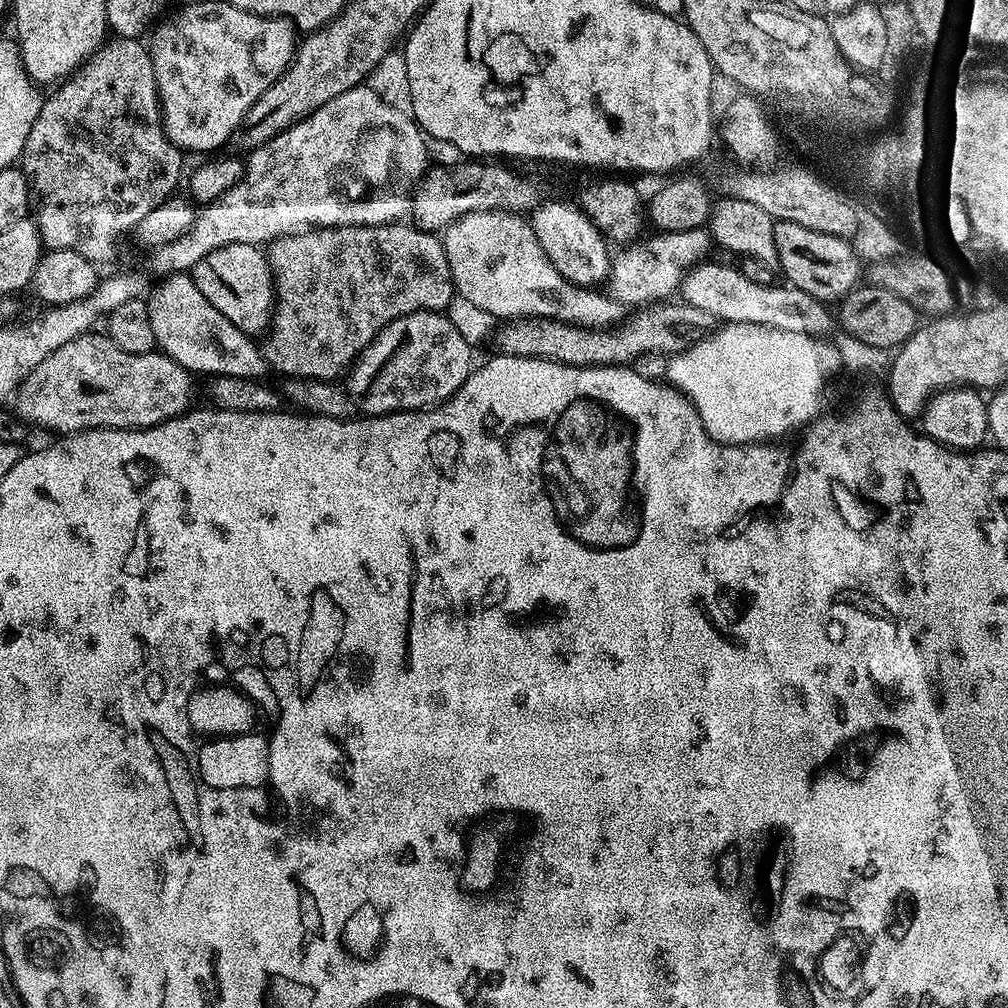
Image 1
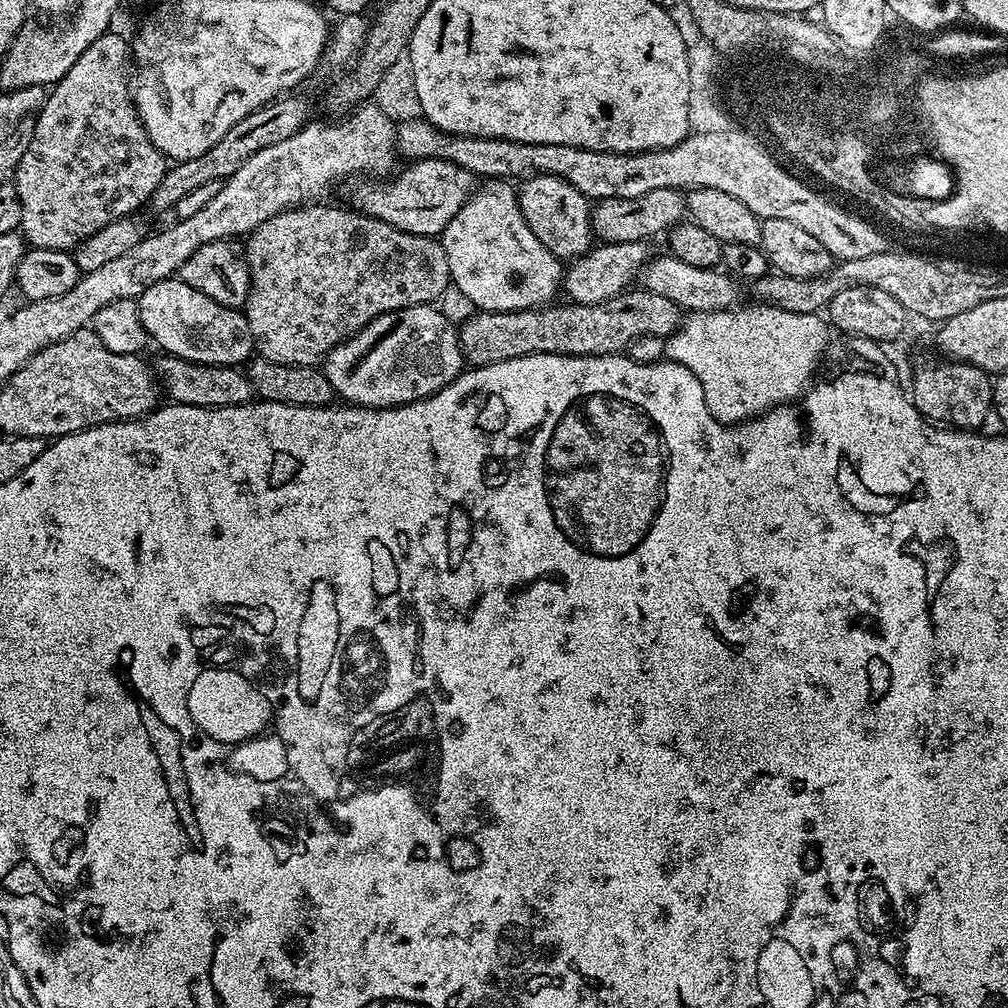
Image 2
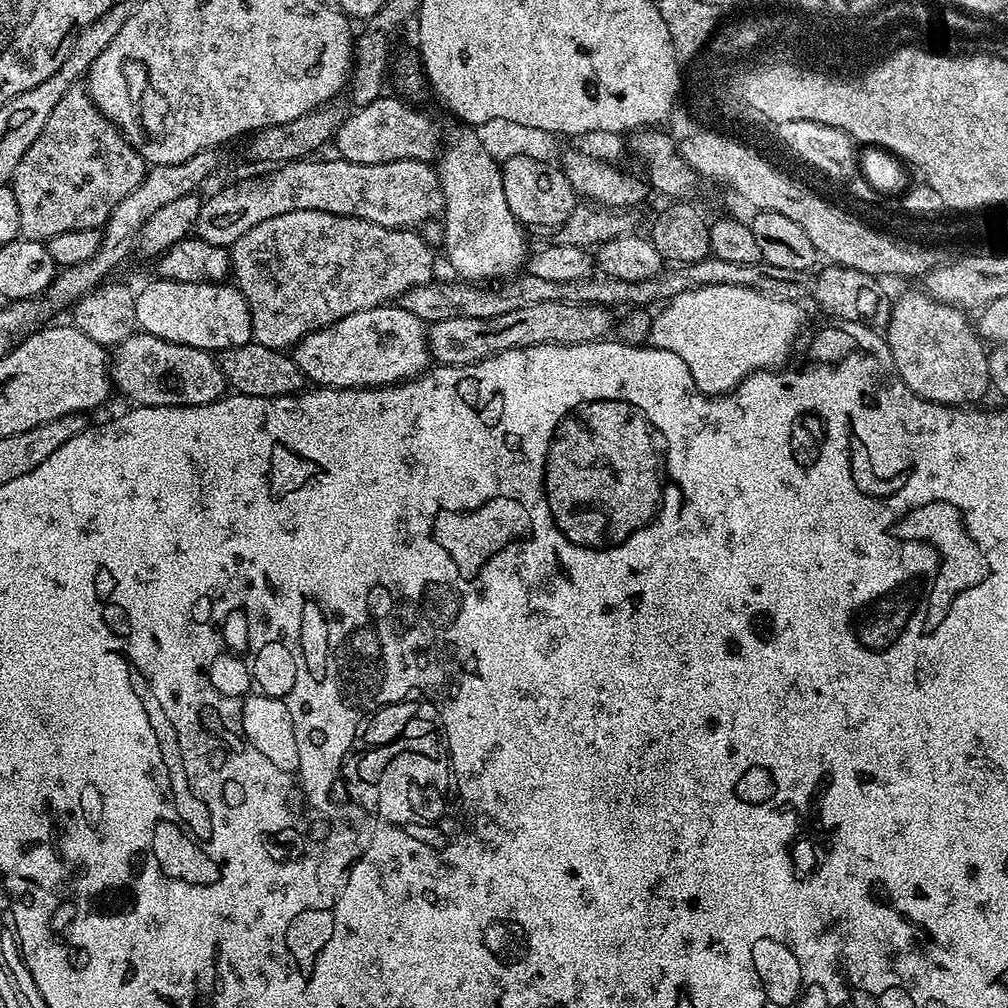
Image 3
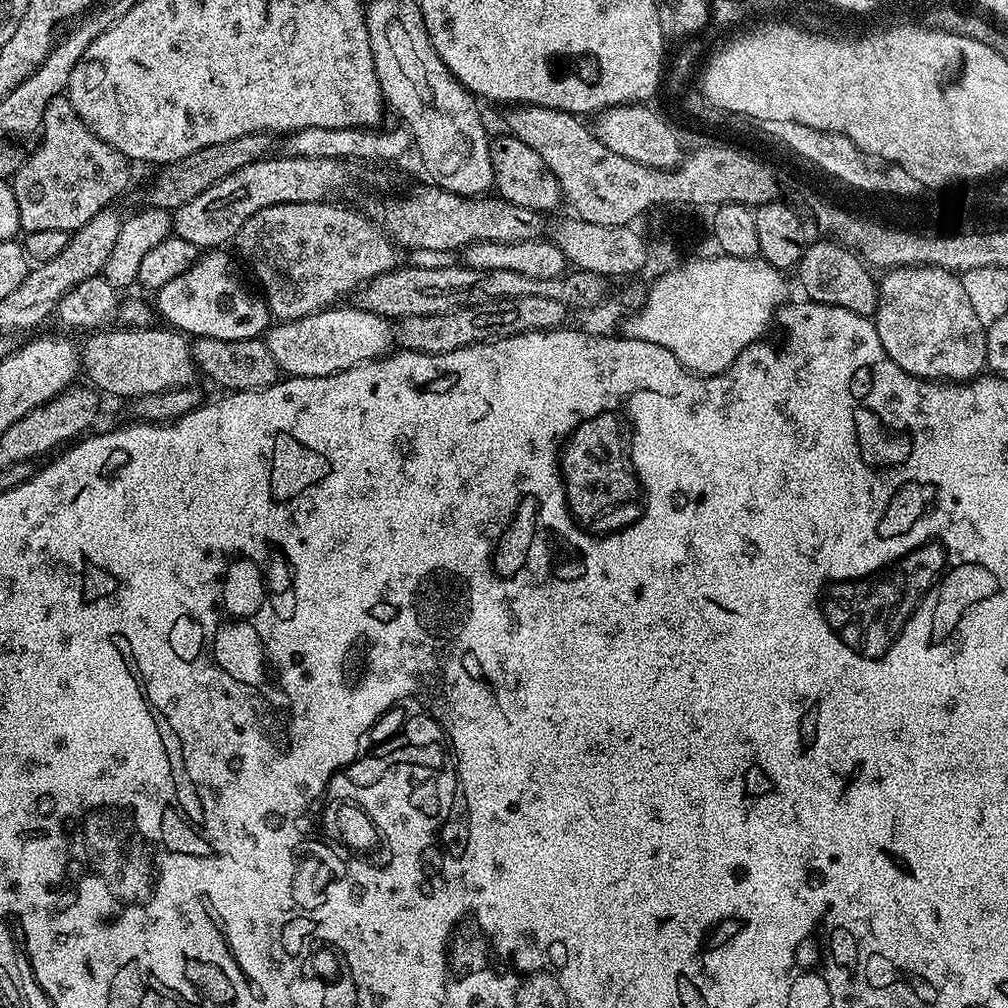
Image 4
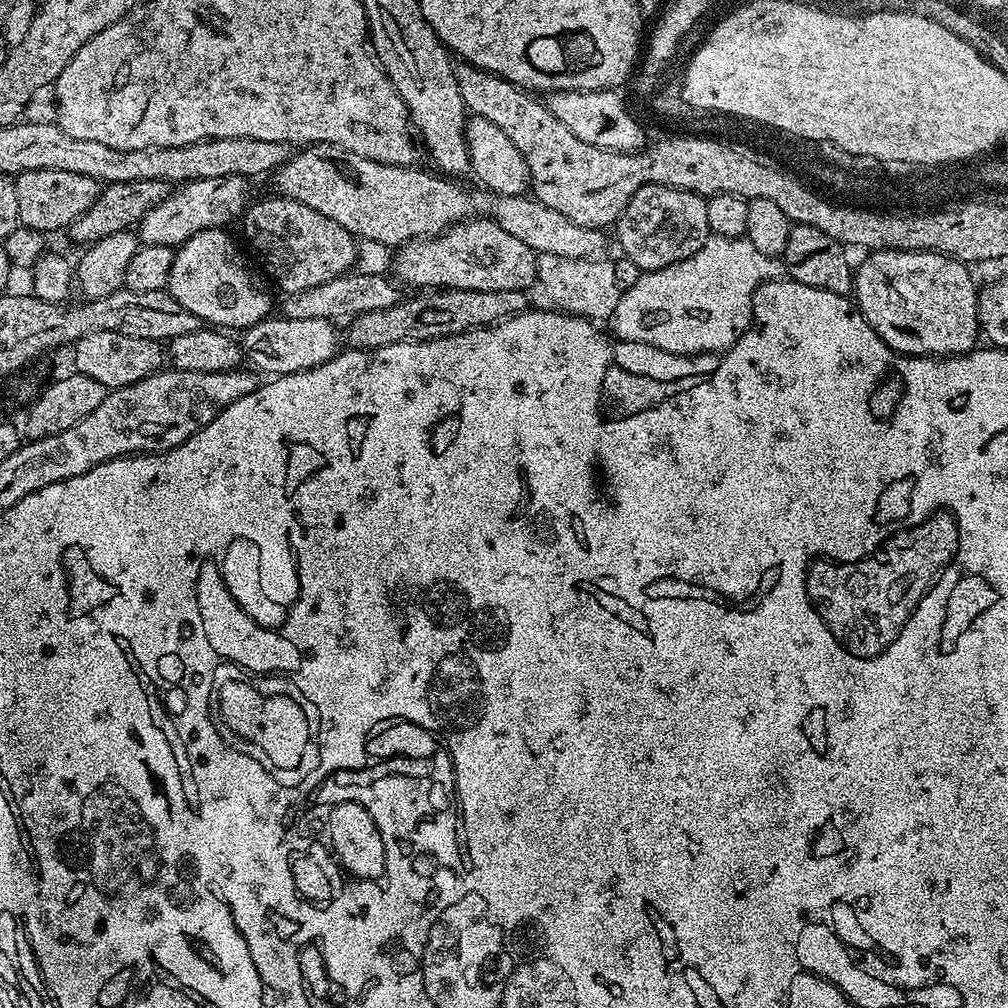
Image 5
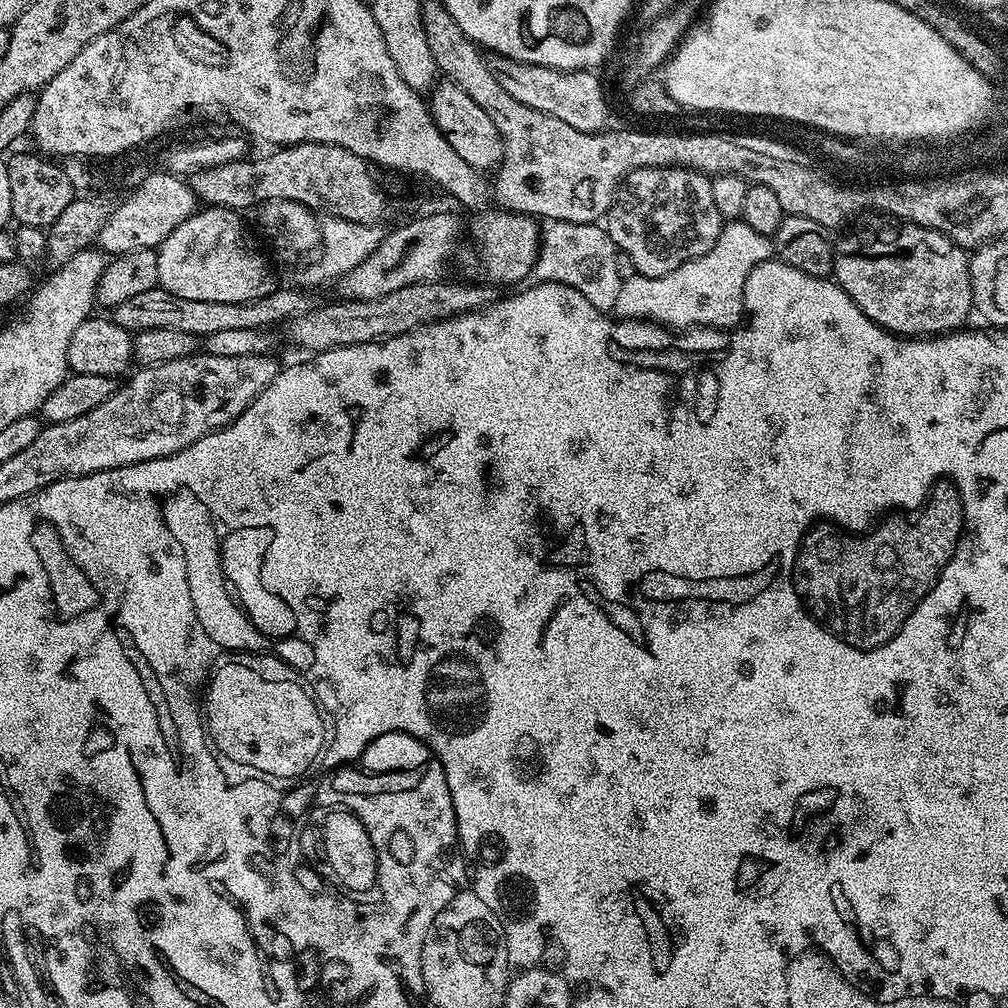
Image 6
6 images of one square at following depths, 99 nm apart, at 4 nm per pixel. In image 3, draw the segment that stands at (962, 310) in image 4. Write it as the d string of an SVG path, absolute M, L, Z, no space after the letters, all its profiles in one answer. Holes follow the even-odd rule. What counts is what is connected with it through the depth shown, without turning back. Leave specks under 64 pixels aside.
M924 290L918 292L908 292L901 300L897 299L892 305L892 317L886 329L886 339L888 342L888 353L892 356L892 365L896 367L896 373L902 378L902 382L906 382L906 386L910 386L910 390L914 394L918 394L923 400L929 400L935 404L951 404L953 406L972 406L983 398L987 392L990 392L990 381L988 378L988 353L985 341L982 339L977 325L974 323L967 311L963 308L947 304L946 302L938 301L932 296L929 296Z

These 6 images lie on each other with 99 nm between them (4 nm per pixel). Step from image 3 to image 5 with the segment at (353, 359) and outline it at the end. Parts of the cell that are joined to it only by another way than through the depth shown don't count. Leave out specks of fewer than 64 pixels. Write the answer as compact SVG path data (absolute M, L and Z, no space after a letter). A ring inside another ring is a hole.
M273 314L268 319L243 329L242 352L253 369L261 373L269 372L267 375L272 378L310 370L336 355L336 328L337 325L330 320L286 318Z

